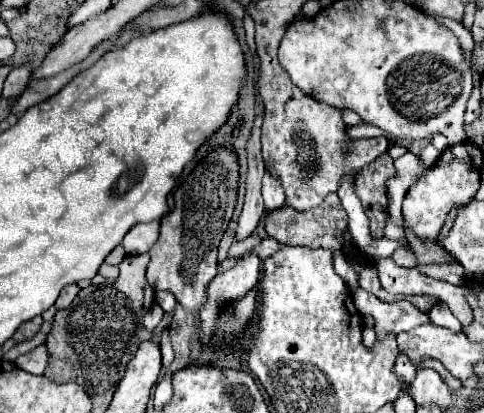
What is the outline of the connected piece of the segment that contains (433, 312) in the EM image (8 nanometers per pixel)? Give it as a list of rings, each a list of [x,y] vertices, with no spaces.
[[[437,302],[437,304],[429,310],[429,318],[431,318],[431,322],[437,324],[437,326],[449,328],[451,332],[461,332],[459,320],[451,314],[451,310],[449,310],[443,302]]]

